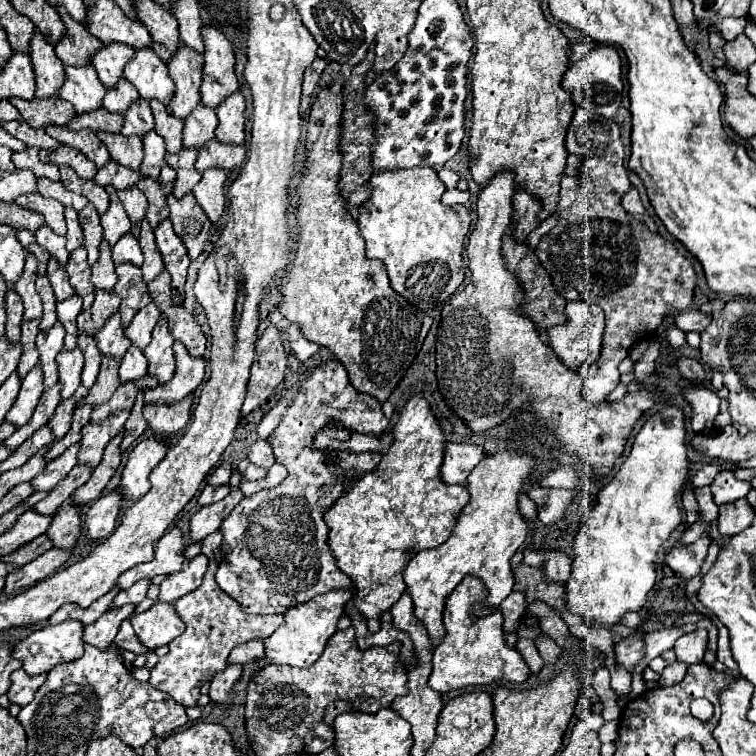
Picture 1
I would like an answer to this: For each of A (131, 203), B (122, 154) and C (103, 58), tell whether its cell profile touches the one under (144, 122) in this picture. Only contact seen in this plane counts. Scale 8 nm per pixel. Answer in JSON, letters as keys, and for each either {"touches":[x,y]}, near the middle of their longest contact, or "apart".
{"A":"apart","B":{"touches":[131,136]},"C":"apart"}

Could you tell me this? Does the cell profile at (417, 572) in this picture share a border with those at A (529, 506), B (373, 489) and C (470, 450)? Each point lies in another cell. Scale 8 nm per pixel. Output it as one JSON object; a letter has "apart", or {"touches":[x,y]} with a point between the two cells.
{"A":{"touches":[519,508]},"B":{"touches":[440,544]},"C":{"touches":[475,467]}}

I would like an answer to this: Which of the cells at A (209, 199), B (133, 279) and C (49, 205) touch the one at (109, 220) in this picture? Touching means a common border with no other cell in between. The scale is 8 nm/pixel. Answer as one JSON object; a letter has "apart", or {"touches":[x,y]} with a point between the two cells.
{"A":"apart","B":"apart","C":"apart"}

